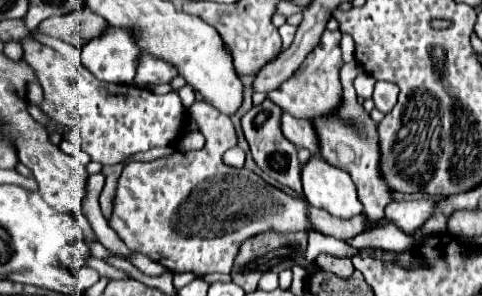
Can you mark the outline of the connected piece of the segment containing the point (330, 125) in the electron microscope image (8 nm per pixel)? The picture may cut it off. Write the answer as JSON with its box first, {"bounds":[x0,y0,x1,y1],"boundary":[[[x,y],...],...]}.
{"bounds":[311,61,393,229],"boundary":[[[351,61],[341,67],[341,105],[323,117],[311,119],[315,125],[315,131],[319,133],[319,155],[329,161],[333,167],[339,167],[347,171],[357,187],[359,201],[363,205],[363,215],[367,217],[367,229],[373,229],[373,225],[381,219],[385,219],[385,207],[393,203],[393,191],[383,181],[383,173],[379,173],[379,135],[377,135],[377,123],[369,117],[369,113],[363,107],[351,107],[351,89],[353,79],[363,69]]]}

